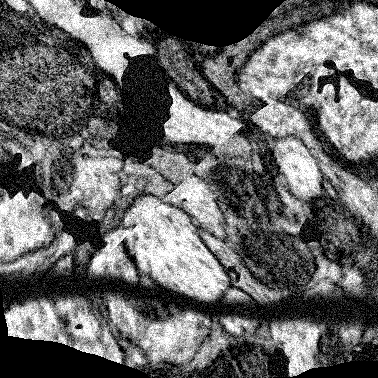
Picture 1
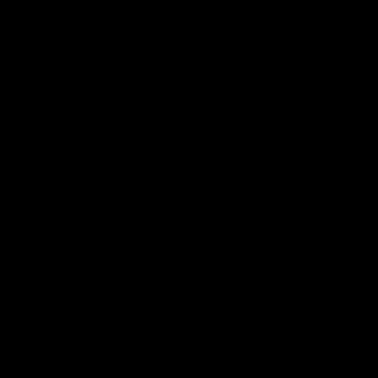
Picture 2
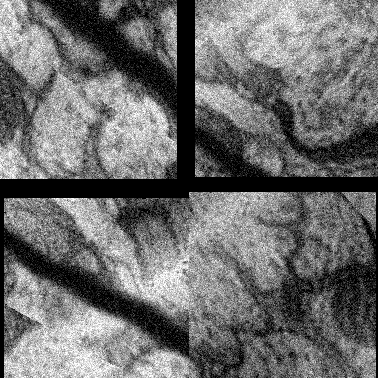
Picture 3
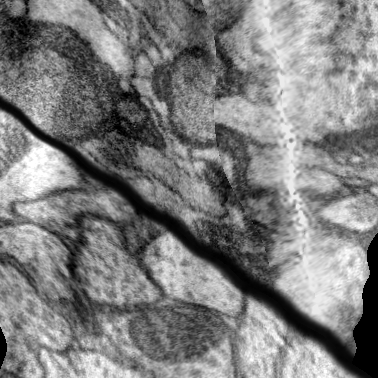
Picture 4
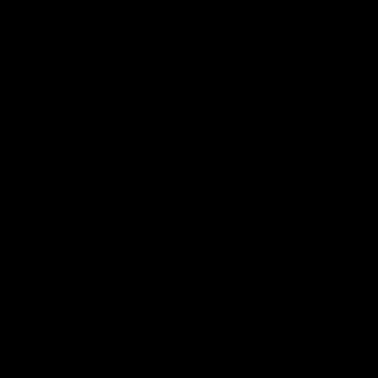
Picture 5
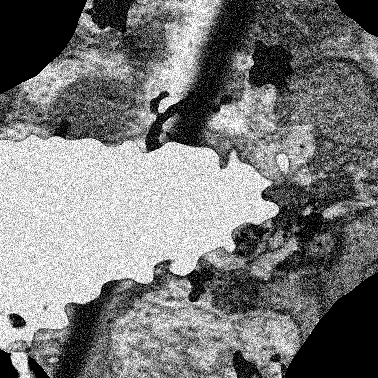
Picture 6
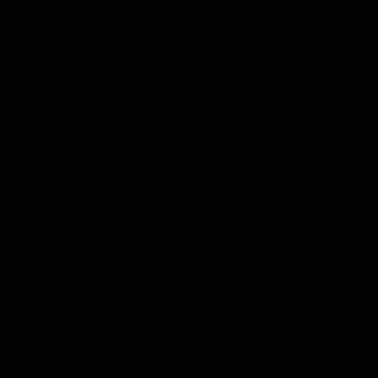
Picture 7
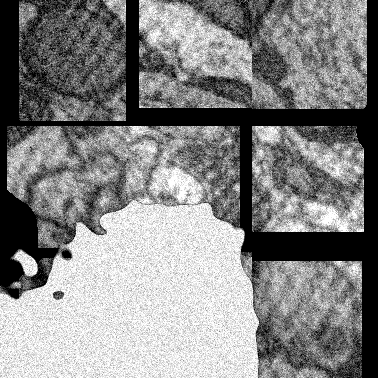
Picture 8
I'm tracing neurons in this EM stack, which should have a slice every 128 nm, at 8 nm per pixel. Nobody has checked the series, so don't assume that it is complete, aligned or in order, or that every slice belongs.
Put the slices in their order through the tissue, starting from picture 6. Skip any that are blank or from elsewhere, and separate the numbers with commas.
6, 8, 1, 3, 4

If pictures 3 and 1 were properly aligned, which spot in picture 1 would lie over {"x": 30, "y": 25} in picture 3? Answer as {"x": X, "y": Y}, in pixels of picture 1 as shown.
{"x": 232, "y": 287}

